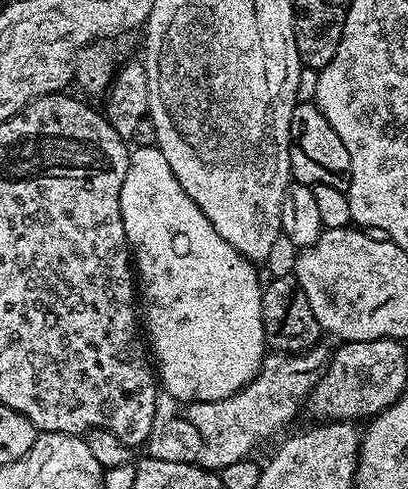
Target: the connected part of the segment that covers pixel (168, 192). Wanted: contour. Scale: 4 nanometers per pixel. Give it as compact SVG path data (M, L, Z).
M139 145L130 154L128 175L124 177L124 187L121 188L120 193L120 215L124 219L126 242L130 245L132 261L136 266L136 281L140 286L140 305L141 308L142 305L146 308L144 333L148 338L153 360L156 362L156 373L160 378L161 388L179 403L222 400L236 395L258 374L258 370L262 368L262 358L268 353L264 321L261 318L261 299L264 285L262 281L258 282L258 273L254 270L257 269L255 262L241 257L227 241L220 239L220 235L214 230L212 223L208 223L204 211L200 211L200 207L187 195L184 187L180 187L180 183L172 175L172 167L168 167L164 155L154 145Z

